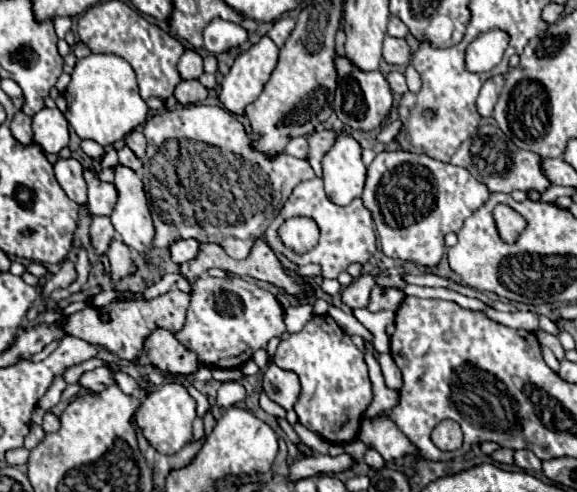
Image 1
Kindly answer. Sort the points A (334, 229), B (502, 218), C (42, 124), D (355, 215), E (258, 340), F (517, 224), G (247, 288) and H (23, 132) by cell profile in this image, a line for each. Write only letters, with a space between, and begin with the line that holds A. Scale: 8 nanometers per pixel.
A D
B F
C
E G
H

